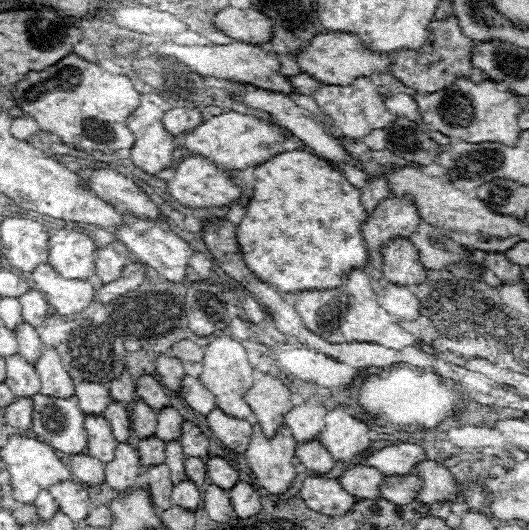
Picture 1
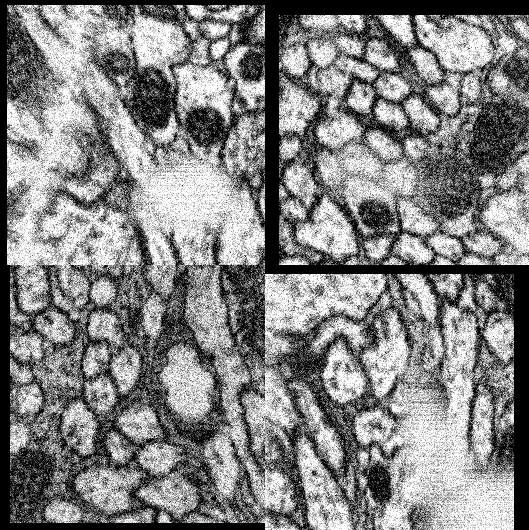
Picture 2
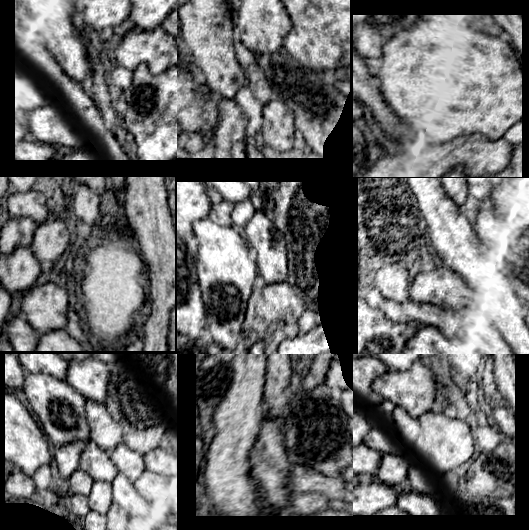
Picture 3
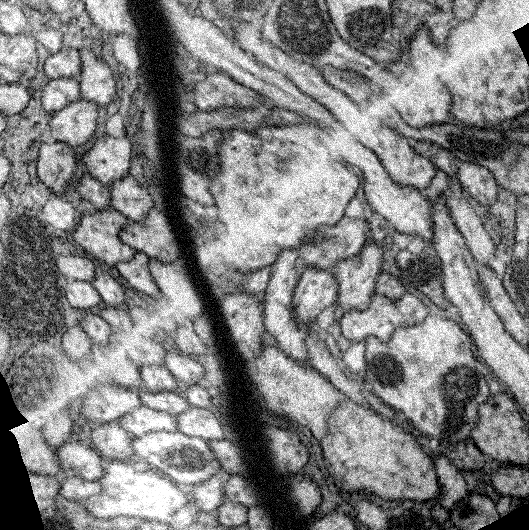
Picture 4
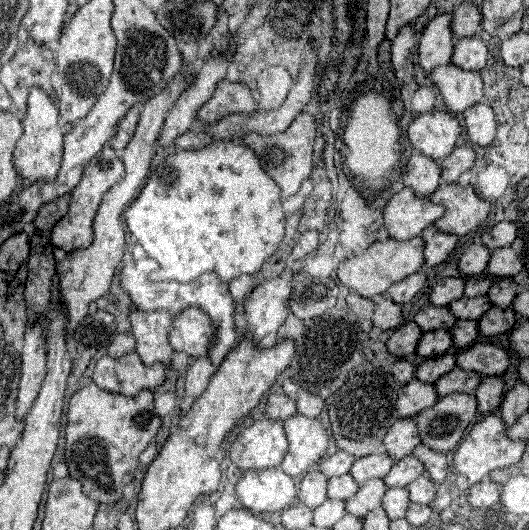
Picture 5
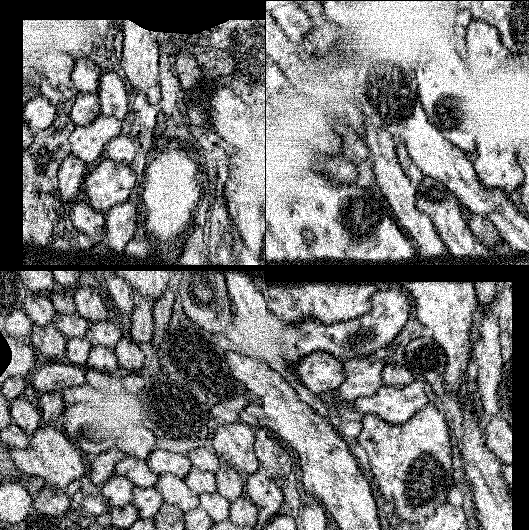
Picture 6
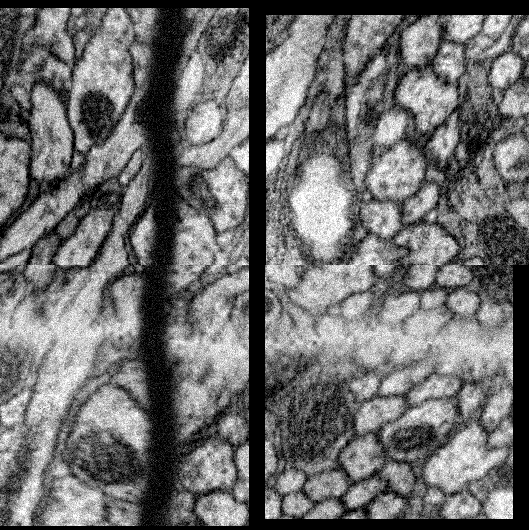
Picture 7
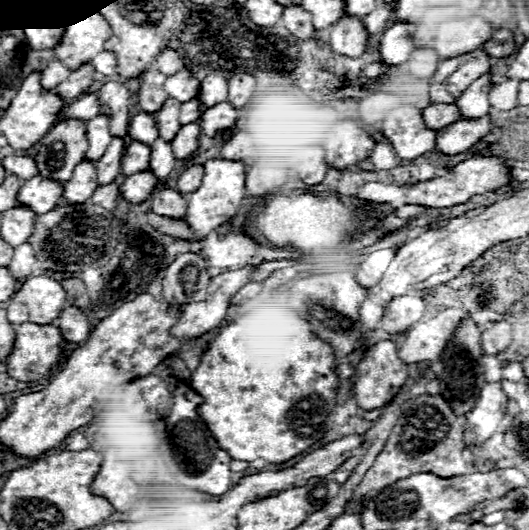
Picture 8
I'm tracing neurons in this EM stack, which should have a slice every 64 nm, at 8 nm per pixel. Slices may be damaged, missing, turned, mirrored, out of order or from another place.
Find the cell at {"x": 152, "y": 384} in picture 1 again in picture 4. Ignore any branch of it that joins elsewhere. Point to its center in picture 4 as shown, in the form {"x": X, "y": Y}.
{"x": 182, "y": 368}

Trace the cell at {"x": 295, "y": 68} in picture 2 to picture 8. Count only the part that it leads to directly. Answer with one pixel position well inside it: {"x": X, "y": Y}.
{"x": 168, "y": 61}

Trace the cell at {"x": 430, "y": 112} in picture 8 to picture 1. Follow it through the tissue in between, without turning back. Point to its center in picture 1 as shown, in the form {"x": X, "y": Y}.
{"x": 399, "y": 490}

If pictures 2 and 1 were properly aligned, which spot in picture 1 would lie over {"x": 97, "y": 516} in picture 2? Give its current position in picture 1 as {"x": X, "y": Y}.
{"x": 244, "y": 471}

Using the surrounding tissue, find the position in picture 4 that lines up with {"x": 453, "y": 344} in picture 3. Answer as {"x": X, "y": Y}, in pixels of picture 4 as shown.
{"x": 263, "y": 139}

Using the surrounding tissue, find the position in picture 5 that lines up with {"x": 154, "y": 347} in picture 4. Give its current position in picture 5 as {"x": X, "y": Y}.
{"x": 420, "y": 315}

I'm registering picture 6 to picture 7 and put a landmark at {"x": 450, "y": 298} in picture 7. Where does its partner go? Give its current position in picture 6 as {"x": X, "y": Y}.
{"x": 46, "y": 304}

